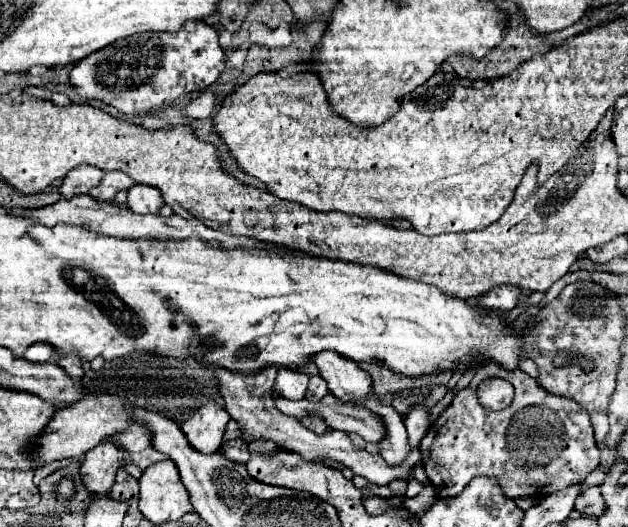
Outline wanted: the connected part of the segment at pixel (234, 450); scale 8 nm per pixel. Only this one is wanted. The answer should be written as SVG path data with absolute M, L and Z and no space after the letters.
M235 439L235 441L225 443L223 455L225 455L229 461L235 461L235 463L247 463L249 457L251 457L251 453L249 453L247 445L243 443L243 439Z

